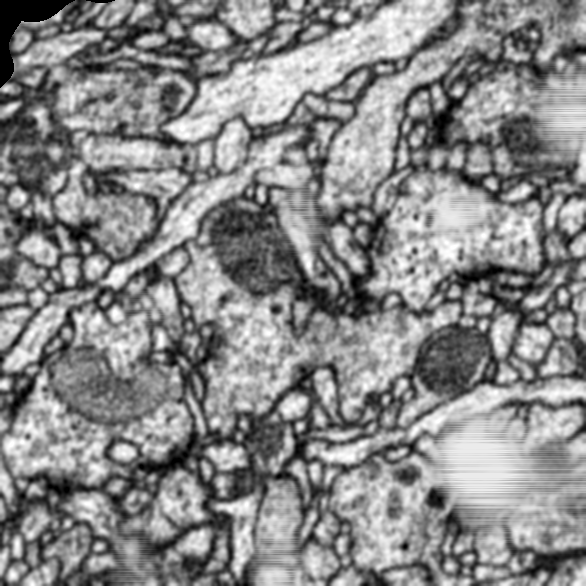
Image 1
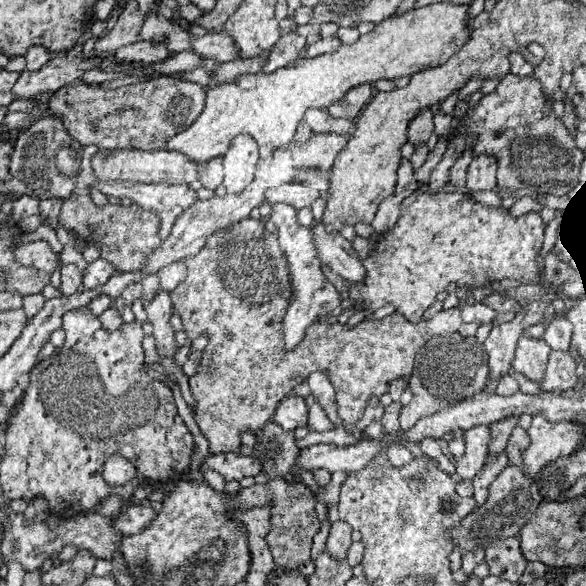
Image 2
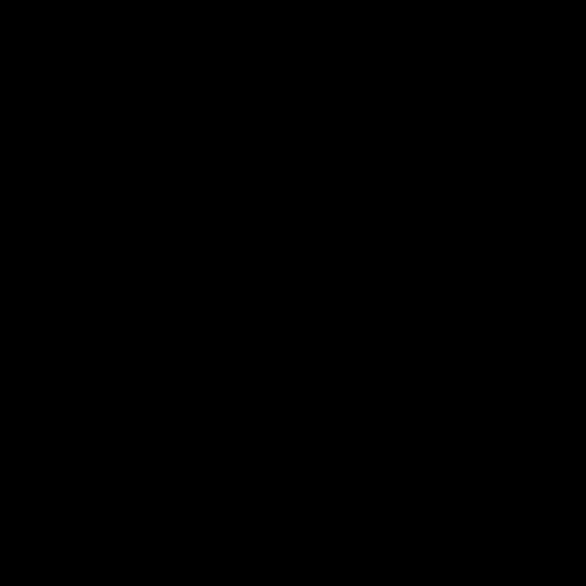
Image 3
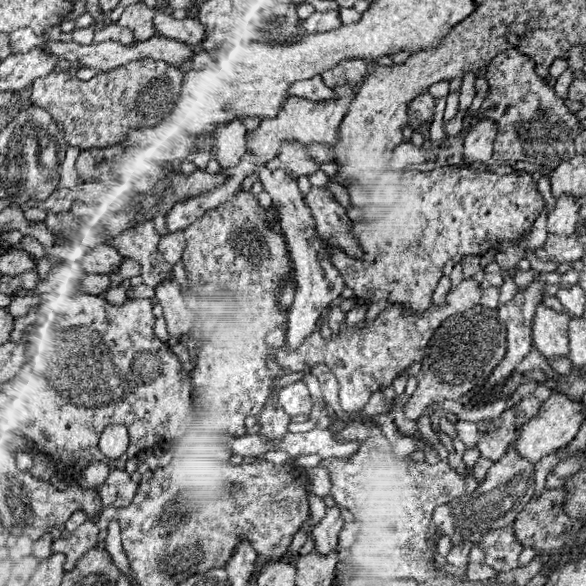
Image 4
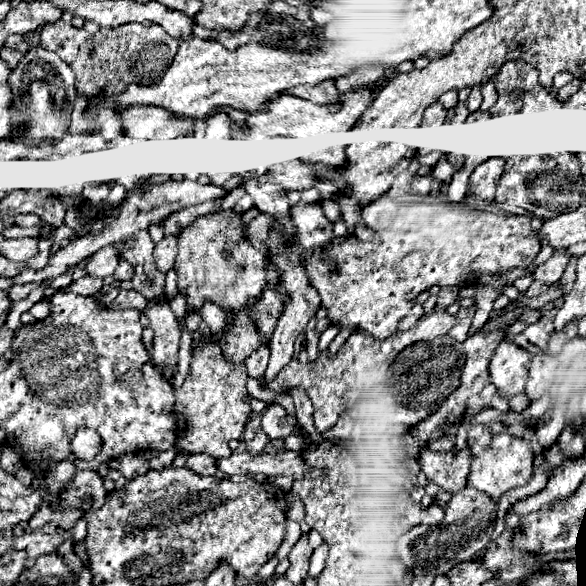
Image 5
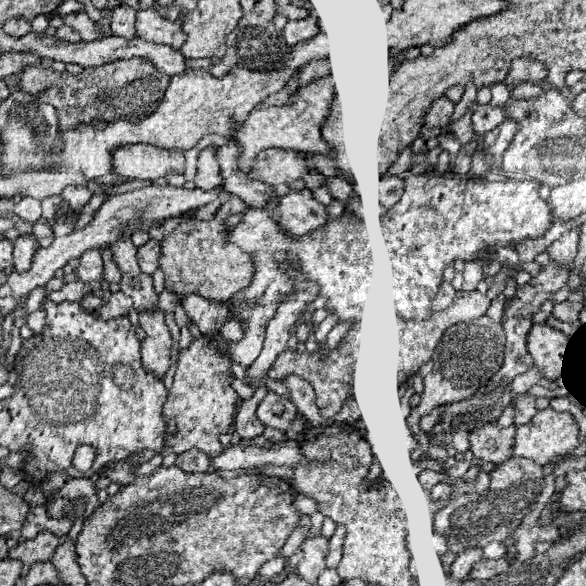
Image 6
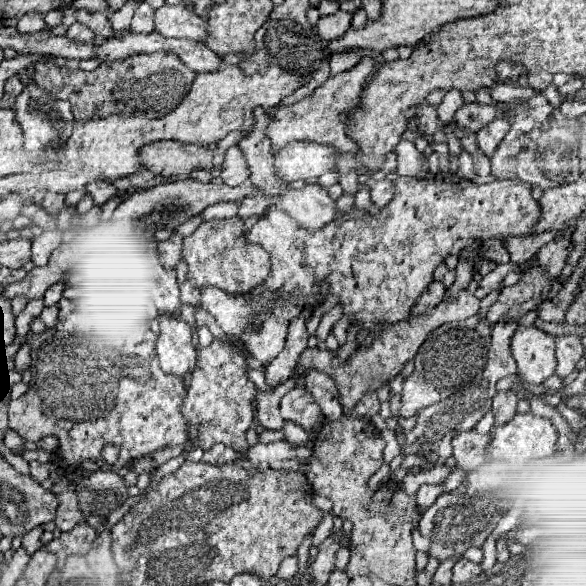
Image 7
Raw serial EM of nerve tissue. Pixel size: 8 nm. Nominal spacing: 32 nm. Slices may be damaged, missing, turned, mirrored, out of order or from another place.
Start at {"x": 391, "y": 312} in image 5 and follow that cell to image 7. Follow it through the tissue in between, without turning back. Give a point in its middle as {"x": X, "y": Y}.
{"x": 379, "y": 266}

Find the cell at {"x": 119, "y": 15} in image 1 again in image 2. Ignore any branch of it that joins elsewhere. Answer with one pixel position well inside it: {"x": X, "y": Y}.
{"x": 128, "y": 29}

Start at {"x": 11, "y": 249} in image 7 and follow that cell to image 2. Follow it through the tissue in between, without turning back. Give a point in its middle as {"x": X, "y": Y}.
{"x": 38, "y": 253}

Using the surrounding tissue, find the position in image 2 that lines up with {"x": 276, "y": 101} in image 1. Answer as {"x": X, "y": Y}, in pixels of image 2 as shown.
{"x": 282, "y": 118}

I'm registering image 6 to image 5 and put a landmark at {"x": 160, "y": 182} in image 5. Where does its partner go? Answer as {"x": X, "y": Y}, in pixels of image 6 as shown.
{"x": 143, "y": 187}

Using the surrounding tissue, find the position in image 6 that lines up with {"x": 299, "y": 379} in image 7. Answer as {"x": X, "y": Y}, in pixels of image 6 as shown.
{"x": 277, "y": 383}

